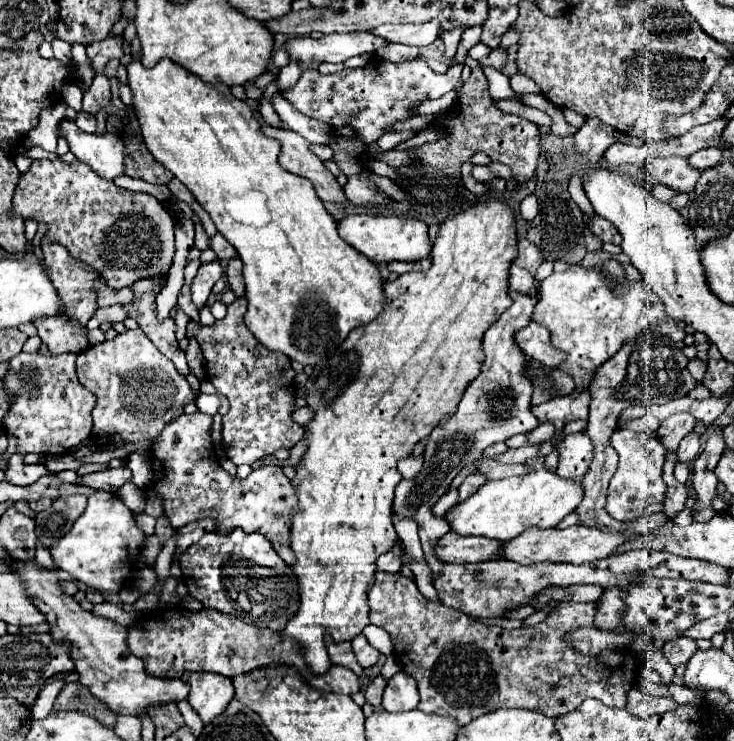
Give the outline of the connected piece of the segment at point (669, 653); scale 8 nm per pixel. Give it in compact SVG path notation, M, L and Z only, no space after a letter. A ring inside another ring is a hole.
M678 637L676 641L668 641L662 651L668 663L676 667L680 663L688 663L688 659L698 651L698 645L692 637Z

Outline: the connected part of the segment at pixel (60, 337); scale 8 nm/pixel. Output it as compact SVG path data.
M52 317L48 321L36 321L36 329L38 329L38 337L42 339L42 343L46 343L50 347L52 355L60 355L60 353L82 353L90 347L88 337L86 337L86 327L76 325L72 321L64 321L64 317Z

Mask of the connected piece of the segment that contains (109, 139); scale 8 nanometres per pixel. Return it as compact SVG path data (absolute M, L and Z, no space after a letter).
M62 121L60 135L66 137L76 159L90 165L102 179L114 181L116 177L124 175L126 147L120 135L90 135L80 131L74 121Z

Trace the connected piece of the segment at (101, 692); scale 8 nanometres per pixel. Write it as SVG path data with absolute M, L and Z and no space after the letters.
M34 561L24 563L12 563L12 571L20 575L22 581L26 581L28 593L32 599L36 599L38 609L46 615L46 621L50 623L50 633L56 641L70 641L72 643L72 659L76 661L76 671L80 673L80 683L88 685L96 697L100 697L114 713L124 715L140 715L148 705L160 703L160 701L180 701L188 697L188 685L180 679L156 679L152 675L146 675L144 663L134 657L126 647L126 633L128 629L116 625L114 621L102 619L92 615L90 611L80 609L80 605L60 593L60 581L54 575L54 571L48 571L40 567Z

